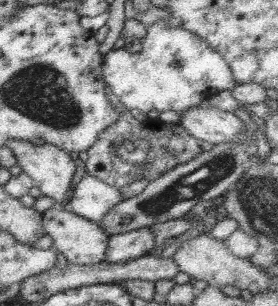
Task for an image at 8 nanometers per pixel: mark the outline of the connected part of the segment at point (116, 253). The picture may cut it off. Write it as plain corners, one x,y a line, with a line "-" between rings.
150,227
112,234
108,239
105,261
128,263
143,261
148,251
157,245

